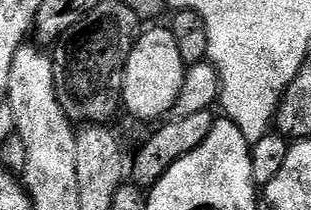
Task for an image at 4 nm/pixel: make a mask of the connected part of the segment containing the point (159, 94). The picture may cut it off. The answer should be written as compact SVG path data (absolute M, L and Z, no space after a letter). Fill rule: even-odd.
M163 25L155 26L152 30L144 29L135 41L133 52L129 52L129 60L125 64L125 80L121 95L125 110L143 122L151 122L154 118L162 119L170 115L181 96L187 68L181 60L177 40L173 40L170 28ZM162 114L167 115L162 116Z

